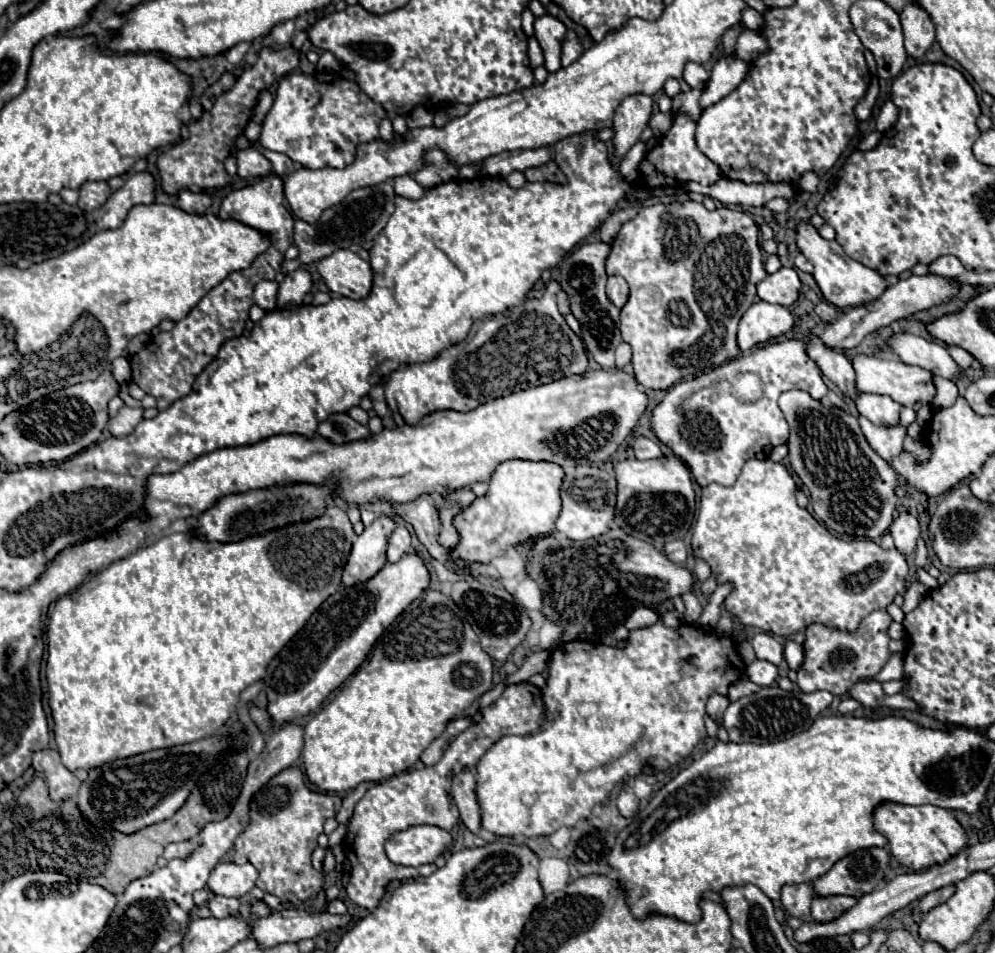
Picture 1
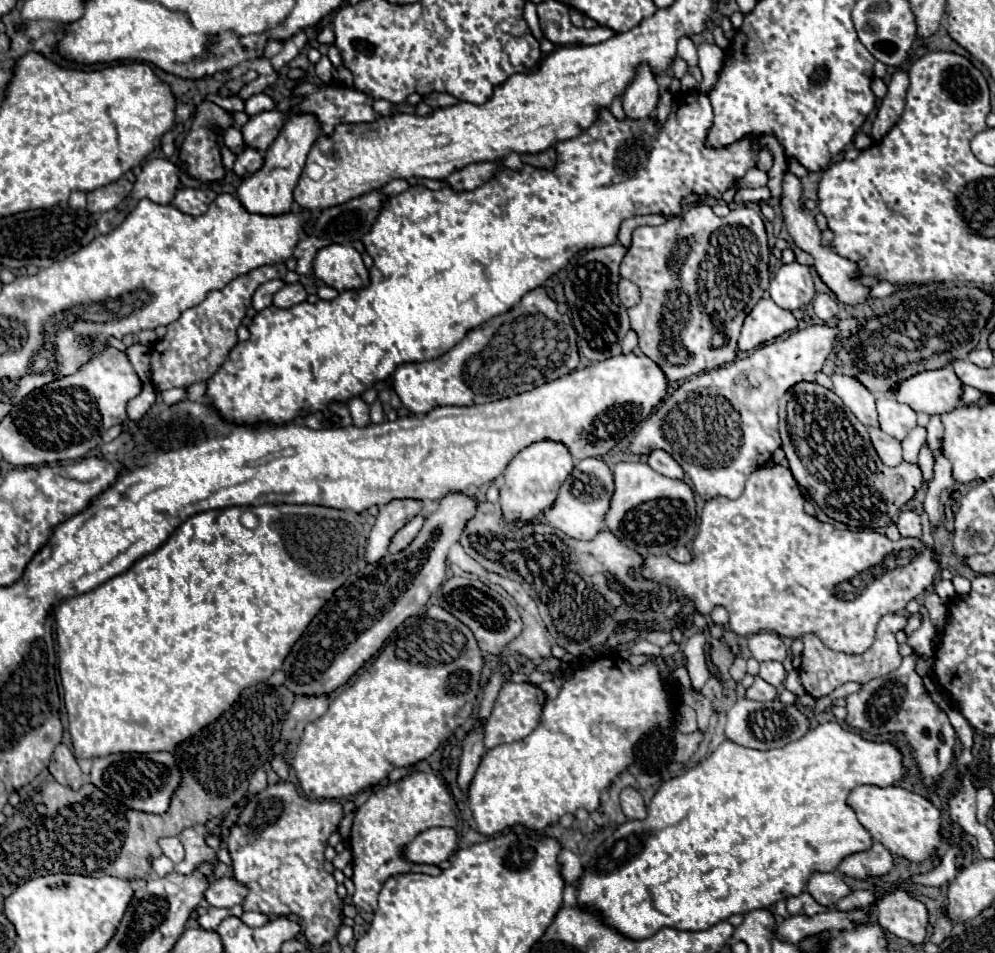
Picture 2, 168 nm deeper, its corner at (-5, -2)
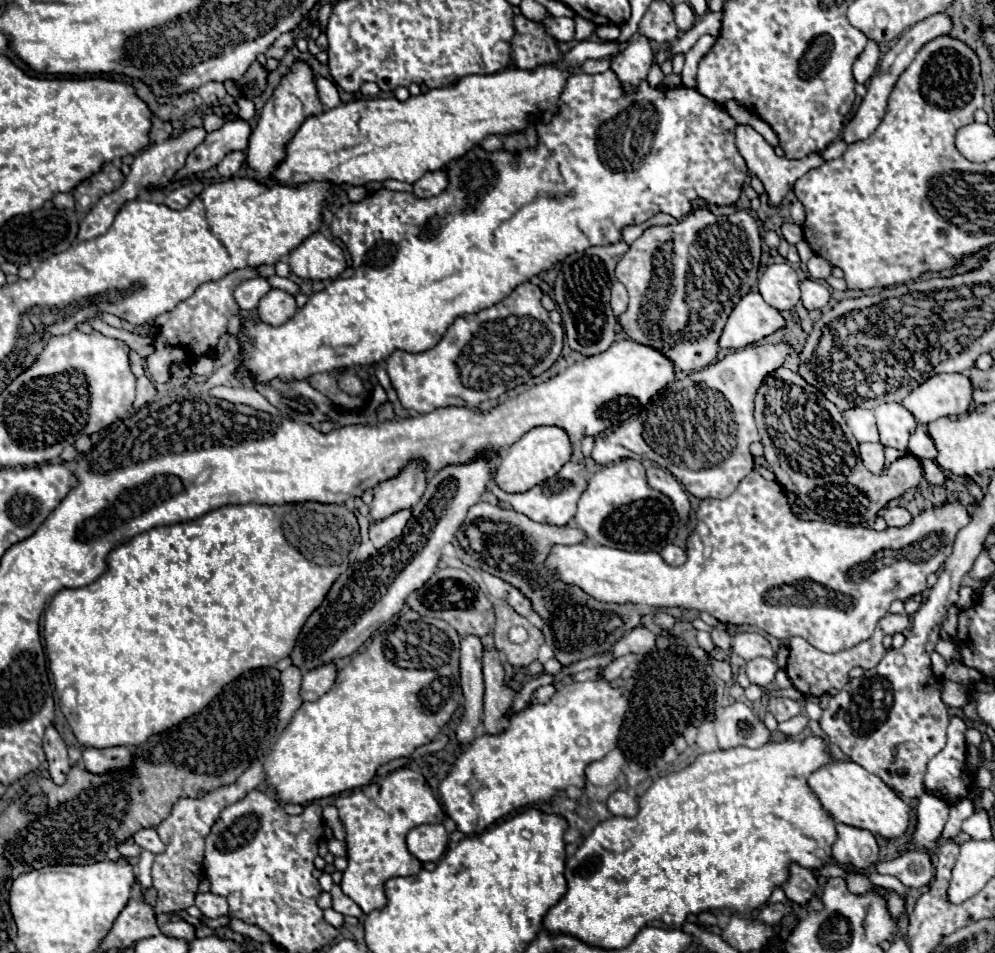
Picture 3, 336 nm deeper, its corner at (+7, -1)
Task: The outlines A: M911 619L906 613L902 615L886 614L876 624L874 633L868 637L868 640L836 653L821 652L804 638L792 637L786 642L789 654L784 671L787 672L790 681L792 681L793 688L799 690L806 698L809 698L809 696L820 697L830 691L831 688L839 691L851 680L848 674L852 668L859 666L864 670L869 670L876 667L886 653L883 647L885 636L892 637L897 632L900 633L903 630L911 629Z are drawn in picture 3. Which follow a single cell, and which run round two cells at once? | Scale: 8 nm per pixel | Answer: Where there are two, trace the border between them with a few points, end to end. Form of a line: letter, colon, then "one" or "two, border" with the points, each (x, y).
A: one

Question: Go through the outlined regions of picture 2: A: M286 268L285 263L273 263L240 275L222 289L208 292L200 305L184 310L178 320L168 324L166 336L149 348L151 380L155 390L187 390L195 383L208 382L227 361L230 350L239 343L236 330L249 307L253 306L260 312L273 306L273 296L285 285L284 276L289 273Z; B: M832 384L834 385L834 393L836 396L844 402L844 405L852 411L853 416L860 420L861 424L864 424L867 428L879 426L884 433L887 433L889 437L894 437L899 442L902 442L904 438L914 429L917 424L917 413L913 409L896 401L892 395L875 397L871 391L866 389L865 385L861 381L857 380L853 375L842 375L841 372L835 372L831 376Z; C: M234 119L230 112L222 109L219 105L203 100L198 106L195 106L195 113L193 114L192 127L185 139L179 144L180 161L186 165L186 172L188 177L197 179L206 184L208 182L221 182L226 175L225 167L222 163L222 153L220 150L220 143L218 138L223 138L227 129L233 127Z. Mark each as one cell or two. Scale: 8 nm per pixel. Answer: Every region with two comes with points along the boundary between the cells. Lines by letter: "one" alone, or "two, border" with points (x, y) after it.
A: two, border (283, 280), (280, 278), (266, 280), (253, 293), (252, 305)
B: two, border (876, 397), (874, 404), (879, 425)
C: one

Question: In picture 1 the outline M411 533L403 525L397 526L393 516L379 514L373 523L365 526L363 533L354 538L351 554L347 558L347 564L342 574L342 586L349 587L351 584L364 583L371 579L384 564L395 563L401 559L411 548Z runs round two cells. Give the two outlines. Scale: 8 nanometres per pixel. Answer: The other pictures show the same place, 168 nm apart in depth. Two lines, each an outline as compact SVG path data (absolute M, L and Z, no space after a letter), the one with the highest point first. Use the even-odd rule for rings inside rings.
M379 514L373 523L365 526L363 533L354 538L351 554L342 574L342 586L364 583L387 564L388 541L398 527L393 516Z
M403 525L396 527L388 541L386 551L387 562L395 563L395 560L401 559L401 556L410 551L411 538L411 533L407 530L407 527Z

